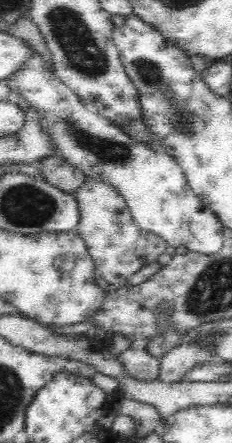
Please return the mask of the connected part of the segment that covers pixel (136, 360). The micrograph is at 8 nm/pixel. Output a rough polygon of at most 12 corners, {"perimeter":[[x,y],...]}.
{"perimeter":[[135,349],[116,356],[122,374],[137,382],[155,382],[163,355]]}

